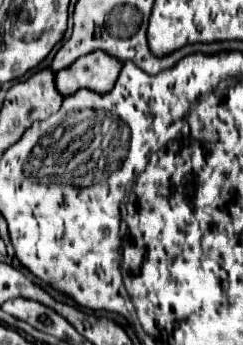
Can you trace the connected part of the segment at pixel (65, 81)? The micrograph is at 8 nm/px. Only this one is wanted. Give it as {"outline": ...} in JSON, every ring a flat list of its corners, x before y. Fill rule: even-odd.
{"outline":[[91,51,57,73,57,89,63,95,75,93,81,87,107,93,107,89,113,89,121,69,123,61,117,57,105,51]]}

